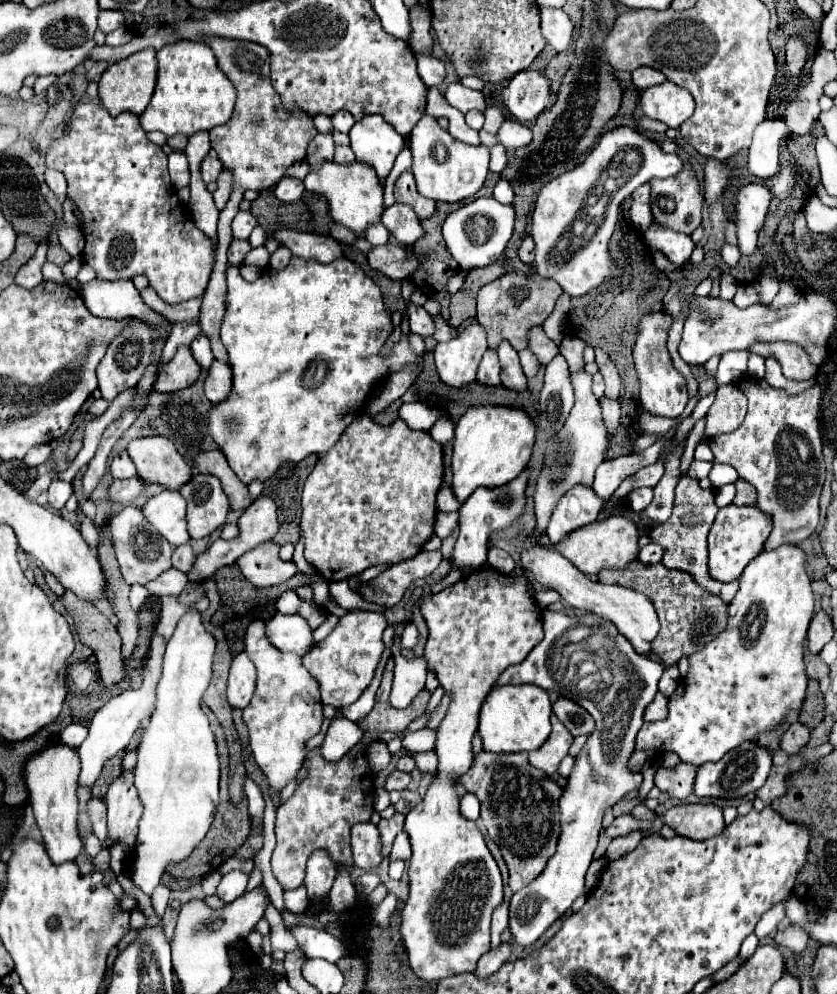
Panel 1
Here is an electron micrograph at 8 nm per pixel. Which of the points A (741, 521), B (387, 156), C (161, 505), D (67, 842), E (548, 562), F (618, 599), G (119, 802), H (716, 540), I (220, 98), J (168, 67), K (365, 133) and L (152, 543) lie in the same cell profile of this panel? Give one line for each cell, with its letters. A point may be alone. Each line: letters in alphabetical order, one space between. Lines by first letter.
A H
B K
C
D
E F
G
I J
L

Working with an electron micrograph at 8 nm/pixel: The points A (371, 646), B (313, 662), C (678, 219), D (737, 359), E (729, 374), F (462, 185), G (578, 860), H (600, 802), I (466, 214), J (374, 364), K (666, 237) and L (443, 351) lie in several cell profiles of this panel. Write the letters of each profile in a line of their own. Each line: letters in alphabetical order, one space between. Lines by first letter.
A B
C
D E
F
G H
I
J
K
L

